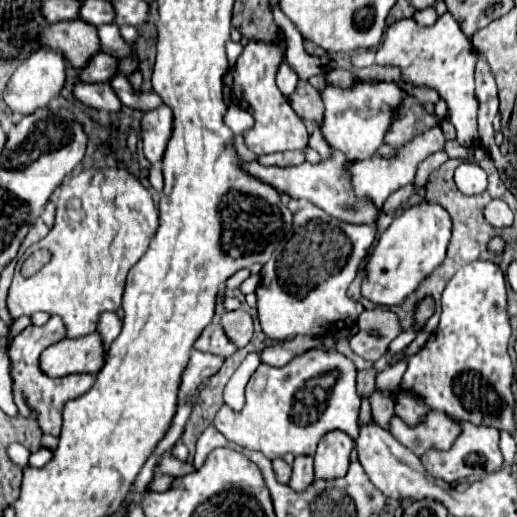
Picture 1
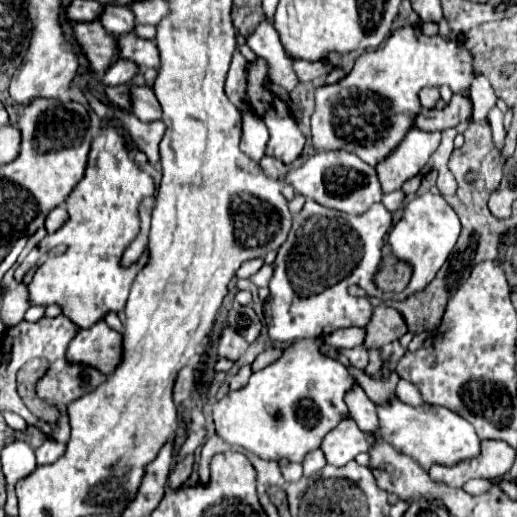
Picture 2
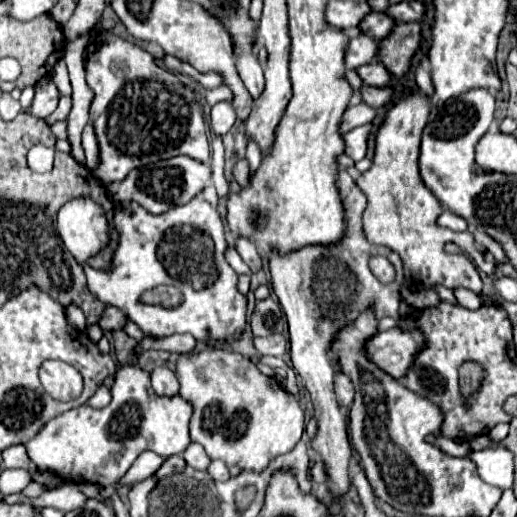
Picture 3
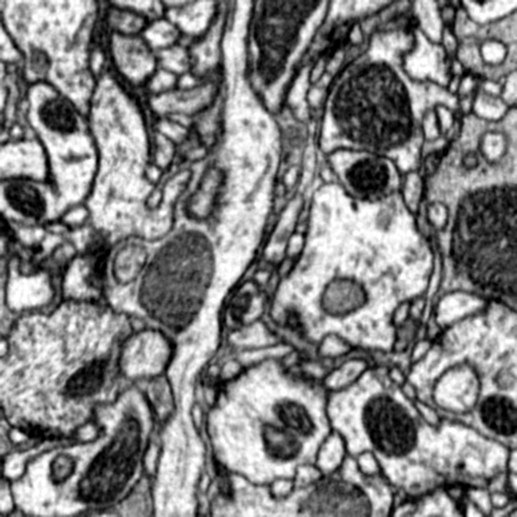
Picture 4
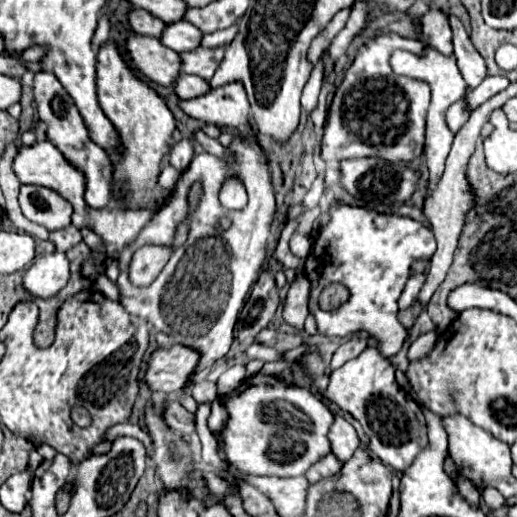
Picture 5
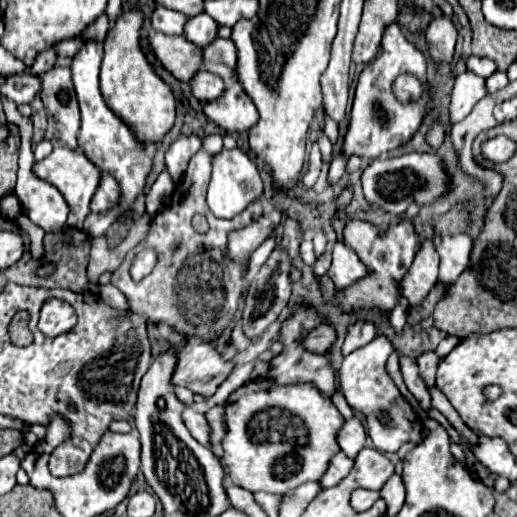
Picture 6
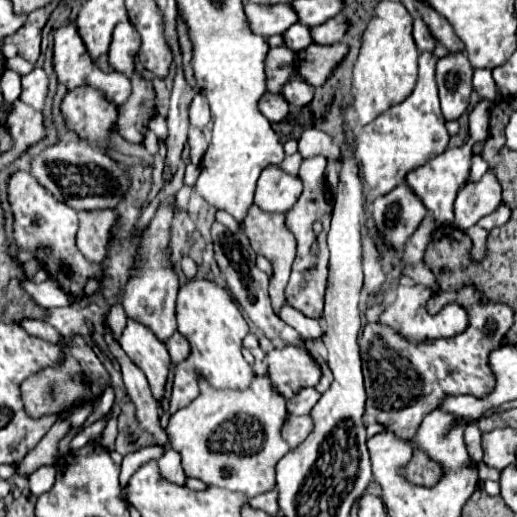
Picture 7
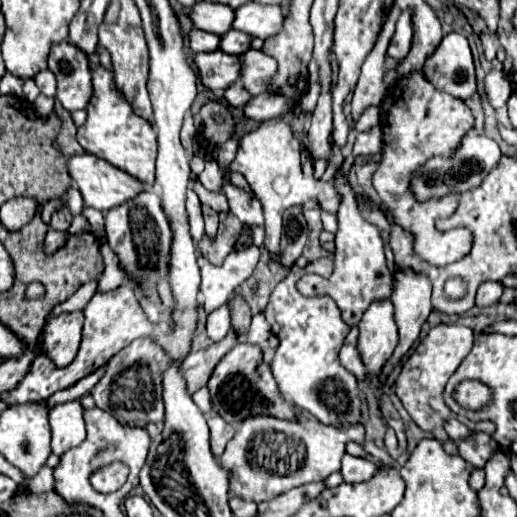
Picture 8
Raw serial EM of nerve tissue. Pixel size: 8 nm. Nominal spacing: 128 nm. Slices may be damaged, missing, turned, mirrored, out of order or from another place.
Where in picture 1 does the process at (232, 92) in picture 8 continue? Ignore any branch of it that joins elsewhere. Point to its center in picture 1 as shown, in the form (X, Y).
(104, 68)

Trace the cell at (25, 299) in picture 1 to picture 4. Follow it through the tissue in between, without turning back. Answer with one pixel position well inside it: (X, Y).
(117, 208)

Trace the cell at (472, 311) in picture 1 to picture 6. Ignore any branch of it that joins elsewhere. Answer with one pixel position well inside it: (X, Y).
(505, 359)

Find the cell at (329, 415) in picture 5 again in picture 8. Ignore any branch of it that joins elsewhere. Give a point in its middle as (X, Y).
(267, 457)

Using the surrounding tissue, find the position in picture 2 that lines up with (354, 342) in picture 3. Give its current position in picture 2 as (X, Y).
(162, 342)

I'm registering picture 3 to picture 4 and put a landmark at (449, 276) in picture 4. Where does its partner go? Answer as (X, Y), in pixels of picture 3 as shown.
(64, 277)

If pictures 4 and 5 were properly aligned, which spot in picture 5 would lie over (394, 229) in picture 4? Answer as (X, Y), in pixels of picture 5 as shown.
(393, 230)

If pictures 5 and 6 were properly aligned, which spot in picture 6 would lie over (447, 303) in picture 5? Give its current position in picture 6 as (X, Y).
(445, 319)

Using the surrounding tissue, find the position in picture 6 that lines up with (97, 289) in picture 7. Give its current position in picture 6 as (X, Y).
(417, 294)

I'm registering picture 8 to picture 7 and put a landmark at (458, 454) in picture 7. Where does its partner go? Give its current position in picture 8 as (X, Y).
(57, 454)

